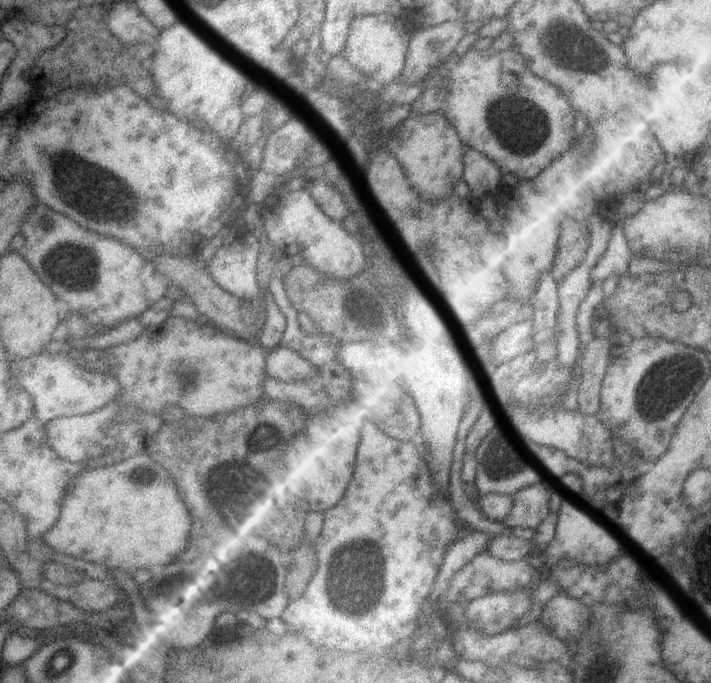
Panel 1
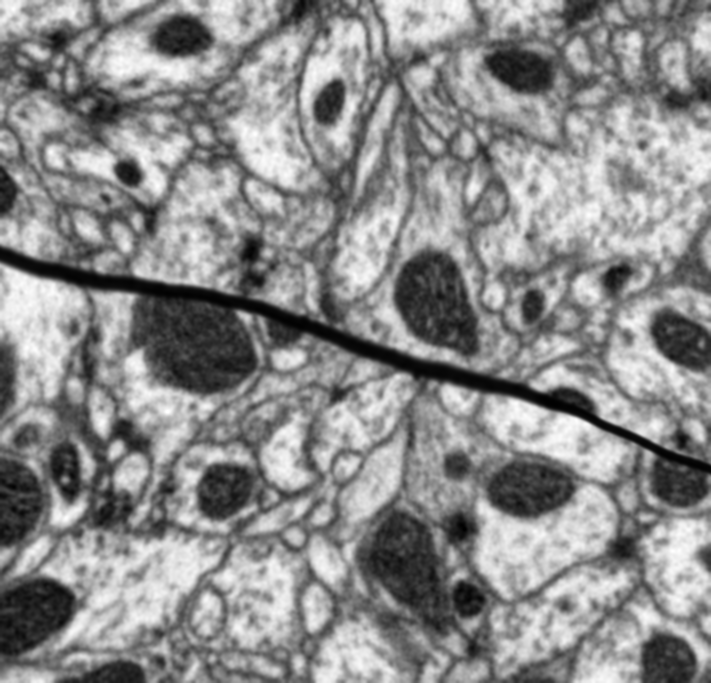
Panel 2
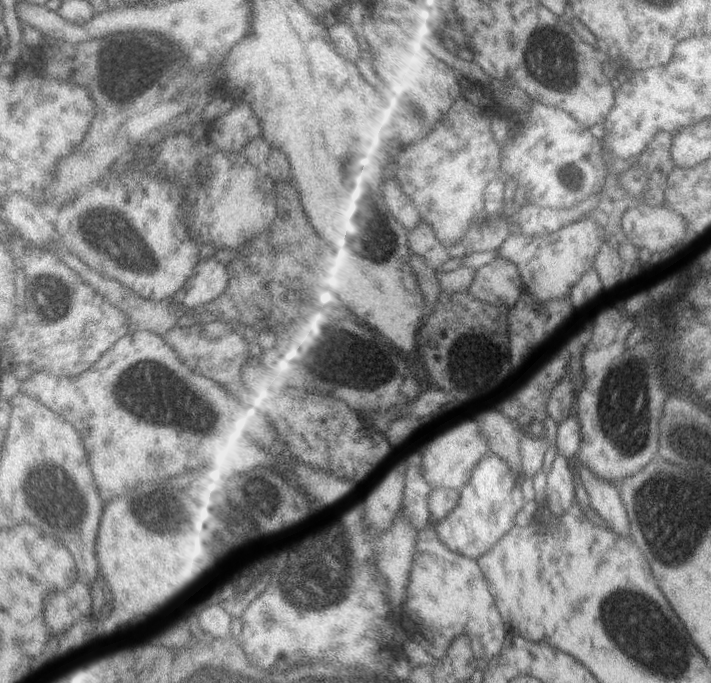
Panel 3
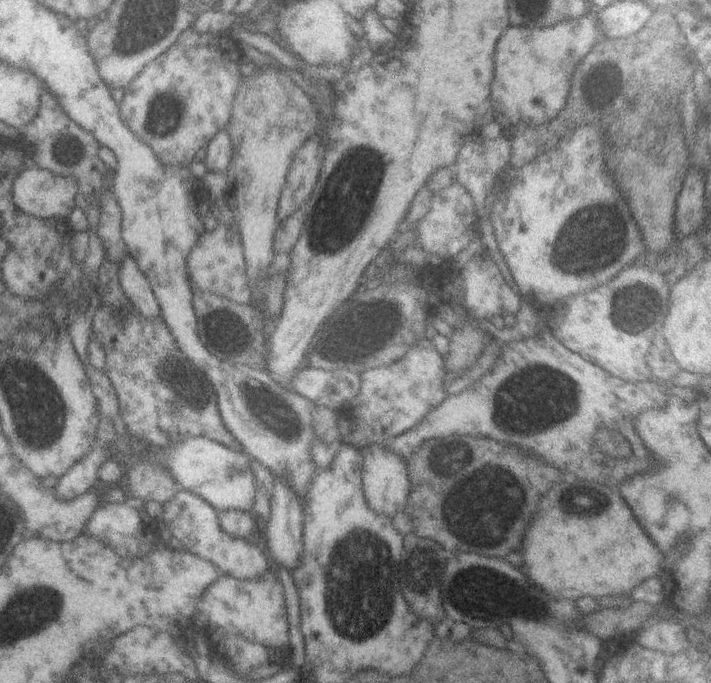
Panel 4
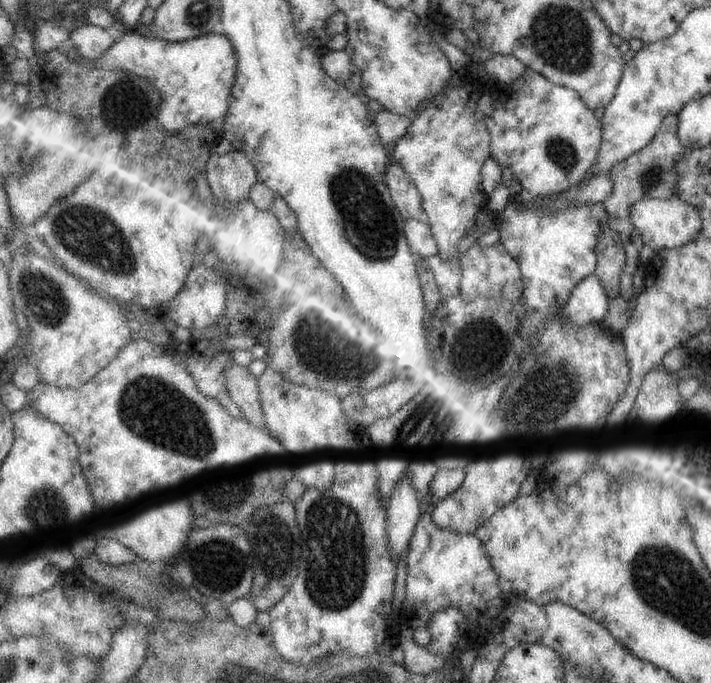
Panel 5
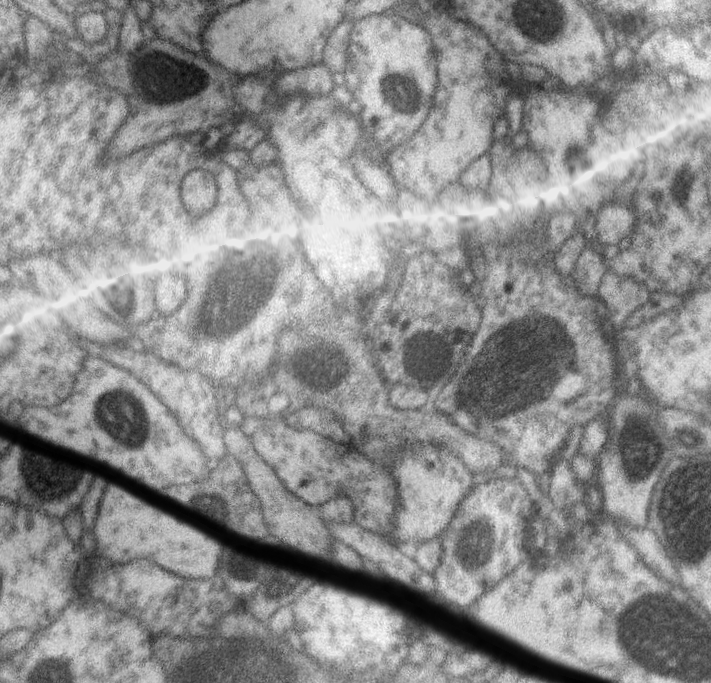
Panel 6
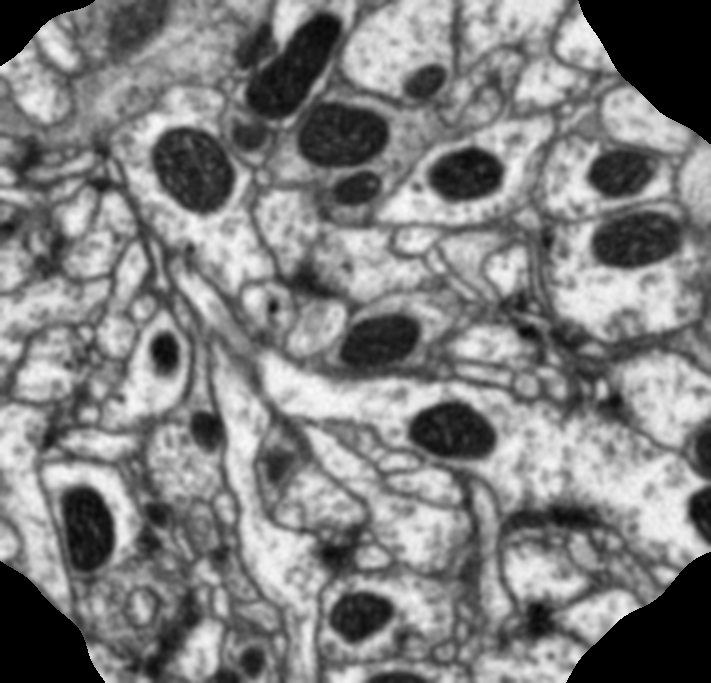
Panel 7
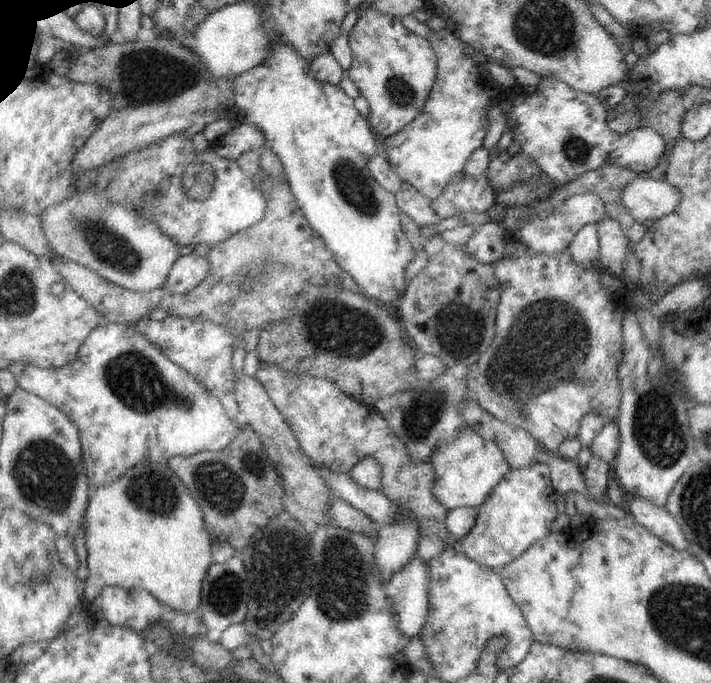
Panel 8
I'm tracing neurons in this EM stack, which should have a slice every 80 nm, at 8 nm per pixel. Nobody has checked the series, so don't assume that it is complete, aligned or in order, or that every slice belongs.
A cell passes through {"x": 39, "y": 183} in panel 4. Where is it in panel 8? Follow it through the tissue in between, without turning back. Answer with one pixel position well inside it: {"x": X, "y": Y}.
{"x": 648, "y": 198}

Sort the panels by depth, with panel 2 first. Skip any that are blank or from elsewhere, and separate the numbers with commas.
2, 6, 8, 3, 5, 4, 7, 1

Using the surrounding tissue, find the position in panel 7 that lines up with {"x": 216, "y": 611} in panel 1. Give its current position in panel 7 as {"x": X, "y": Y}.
{"x": 278, "y": 55}

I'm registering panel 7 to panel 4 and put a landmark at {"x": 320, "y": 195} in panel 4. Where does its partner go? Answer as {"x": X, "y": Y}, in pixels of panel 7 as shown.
{"x": 438, "y": 458}

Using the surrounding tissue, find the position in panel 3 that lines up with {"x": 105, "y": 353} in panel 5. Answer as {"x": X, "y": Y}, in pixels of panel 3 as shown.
{"x": 110, "y": 340}

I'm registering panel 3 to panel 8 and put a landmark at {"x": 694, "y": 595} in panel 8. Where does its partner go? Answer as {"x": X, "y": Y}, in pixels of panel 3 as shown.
{"x": 641, "y": 600}

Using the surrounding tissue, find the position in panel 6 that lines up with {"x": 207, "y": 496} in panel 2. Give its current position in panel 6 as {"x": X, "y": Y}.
{"x": 493, "y": 543}

